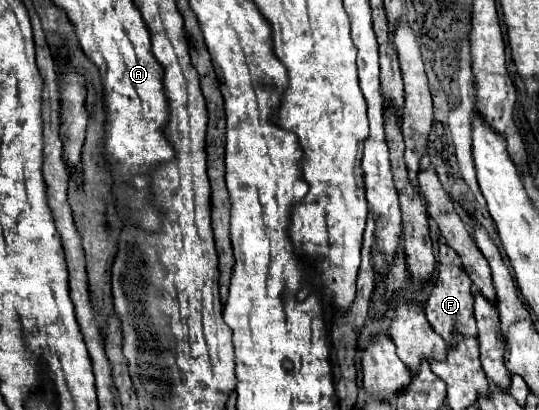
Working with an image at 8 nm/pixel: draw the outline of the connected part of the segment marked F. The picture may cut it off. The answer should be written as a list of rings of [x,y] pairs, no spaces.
[[[445,242],[439,244],[437,280],[433,282],[433,290],[431,290],[429,300],[425,304],[425,314],[427,314],[427,320],[431,322],[433,330],[445,338],[447,346],[451,344],[451,332],[469,334],[469,336],[477,334],[475,318],[471,312],[471,278],[467,276],[459,254],[455,250],[451,250],[451,246],[447,246]]]

